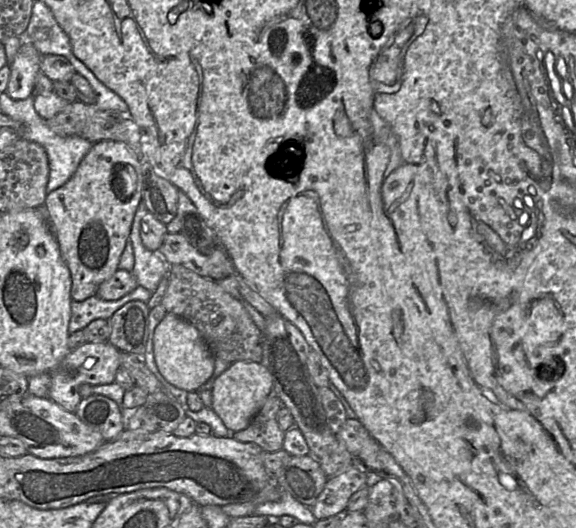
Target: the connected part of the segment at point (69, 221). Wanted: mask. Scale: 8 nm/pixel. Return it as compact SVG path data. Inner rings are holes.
M113 140L95 142L72 177L46 195L47 220L72 278L72 300L95 296L99 286L118 270L141 200L139 159L126 144Z

